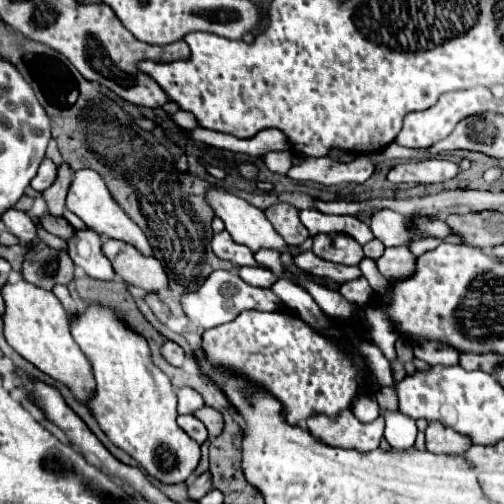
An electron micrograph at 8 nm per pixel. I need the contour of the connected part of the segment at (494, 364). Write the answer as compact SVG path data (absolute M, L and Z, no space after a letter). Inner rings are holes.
M461 354L461 366L465 370L481 370L489 374L495 374L501 360L501 354Z

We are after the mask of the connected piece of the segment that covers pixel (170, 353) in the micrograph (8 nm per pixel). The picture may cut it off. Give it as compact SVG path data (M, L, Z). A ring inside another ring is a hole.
M167 340L167 342L163 344L161 352L163 352L163 356L165 356L165 360L167 360L169 364L173 364L173 366L183 366L183 364L185 364L185 352L183 352L183 348L181 348L177 342Z

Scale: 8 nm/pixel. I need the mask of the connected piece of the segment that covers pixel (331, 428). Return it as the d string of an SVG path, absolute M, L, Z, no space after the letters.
M349 408L343 410L335 420L327 416L313 416L307 420L307 430L313 434L315 440L327 446L361 452L371 452L379 447L384 428L385 420L382 416L369 424L363 424L353 416Z

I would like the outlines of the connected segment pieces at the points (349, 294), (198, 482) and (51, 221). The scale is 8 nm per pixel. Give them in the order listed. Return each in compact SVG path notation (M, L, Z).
M359 276L359 278L355 278L355 282L345 282L341 288L339 288L339 292L351 302L351 304L355 304L355 306L367 306L367 304L371 304L373 302L373 288L369 286L369 282L367 282L367 278L365 276Z
M209 470L197 476L193 484L189 484L189 496L193 500L201 500L209 490L211 490L211 472Z
M45 214L45 216L41 216L41 224L47 232L51 232L63 240L67 240L67 238L71 238L71 234L75 234L75 228L65 218L55 218L51 214Z

